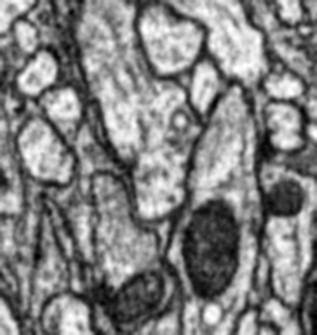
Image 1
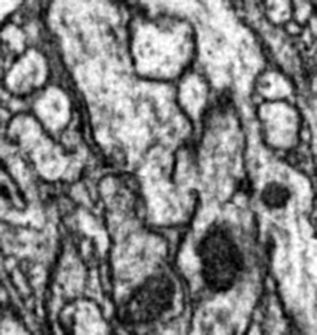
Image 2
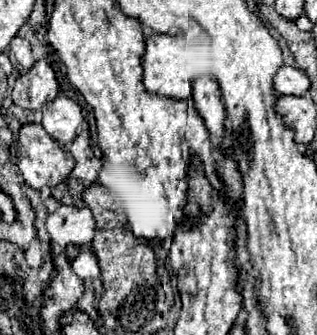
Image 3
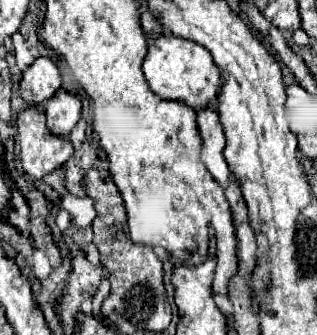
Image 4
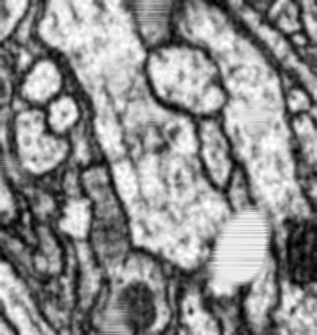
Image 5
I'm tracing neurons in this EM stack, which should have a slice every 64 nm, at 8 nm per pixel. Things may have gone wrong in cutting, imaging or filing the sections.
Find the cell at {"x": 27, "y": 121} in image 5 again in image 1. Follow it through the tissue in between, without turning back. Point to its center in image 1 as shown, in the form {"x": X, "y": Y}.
{"x": 47, "y": 159}

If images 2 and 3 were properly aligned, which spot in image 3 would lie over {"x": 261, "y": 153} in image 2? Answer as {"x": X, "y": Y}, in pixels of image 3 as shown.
{"x": 273, "y": 146}

